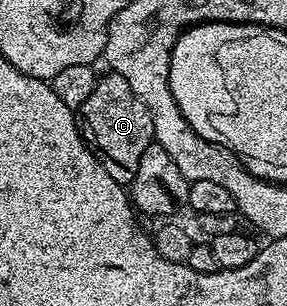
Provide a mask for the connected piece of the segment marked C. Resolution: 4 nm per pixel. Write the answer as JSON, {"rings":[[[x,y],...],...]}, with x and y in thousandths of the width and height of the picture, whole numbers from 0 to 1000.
{"rings":[[[369,232],[345,248],[321,310],[307,310],[286,340],[279,418],[300,477],[328,497],[376,572],[390,572],[415,605],[449,608],[474,572],[474,546],[488,546],[488,507],[502,507],[537,461],[537,418],[516,350],[488,337],[474,297],[446,284],[446,258],[432,258],[432,245]]]}

